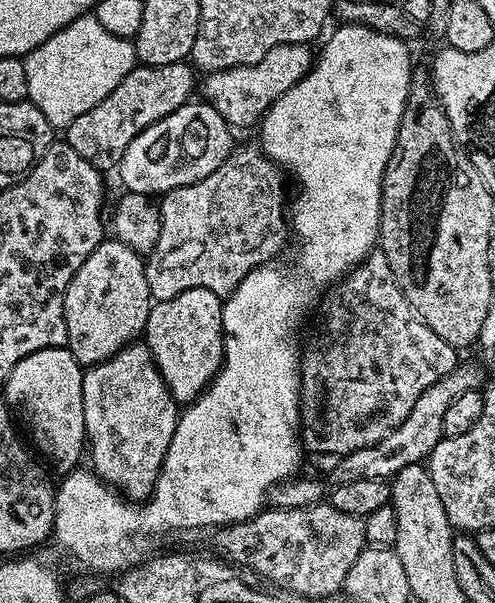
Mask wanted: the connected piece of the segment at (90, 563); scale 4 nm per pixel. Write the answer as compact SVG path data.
M344 23L336 26L336 31L331 36L326 36L327 44L323 47L323 52L318 52L314 60L311 72L293 89L287 93L281 93L277 101L263 115L258 124L259 131L258 146L267 158L279 164L280 168L288 176L295 175L295 179L300 183L299 192L295 195L295 200L290 200L289 215L293 220L293 235L299 238L299 248L291 255L291 271L282 271L276 265L264 265L253 269L246 277L239 282L237 289L232 295L223 299L223 366L219 368L211 384L203 390L191 403L182 408L177 429L173 433L173 441L169 441L169 449L165 453L165 461L161 465L161 473L155 482L155 488L151 490L150 499L142 505L132 501L108 487L94 470L76 469L66 472L62 476L63 484L58 484L55 492L55 529L53 532L54 542L59 542L59 547L63 551L68 551L81 566L84 572L98 573L100 576L118 576L120 573L132 570L140 563L147 562L160 550L163 543L163 535L170 531L203 531L206 527L218 529L230 527L233 523L243 523L246 519L252 519L264 510L265 504L269 499L269 492L280 481L287 481L296 474L295 470L299 467L299 451L301 452L301 435L297 430L297 424L301 419L301 343L299 347L299 326L303 323L303 318L307 315L307 310L319 299L319 294L323 291L323 283L335 285L346 276L348 271L363 261L365 256L376 246L379 238L379 214L381 213L381 193L383 192L383 174L387 168L389 157L395 148L397 133L401 125L401 117L405 109L407 94L411 88L411 68L413 58L406 42L392 35L386 35L380 31L374 31L368 27L362 27L356 23Z

